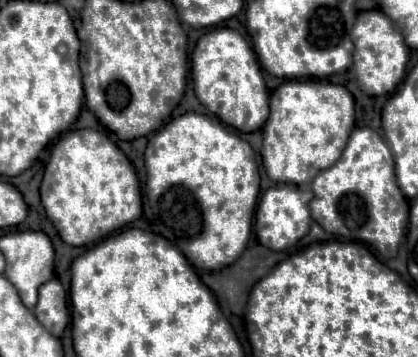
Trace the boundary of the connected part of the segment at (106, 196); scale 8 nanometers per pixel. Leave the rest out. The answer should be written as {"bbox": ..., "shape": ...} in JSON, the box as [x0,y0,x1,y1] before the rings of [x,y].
{"bbox":[40,130,142,246],"shape":[[[72,130],[64,134],[50,152],[50,162],[44,168],[44,178],[40,184],[40,198],[48,218],[58,230],[60,238],[70,246],[86,246],[96,242],[110,232],[134,222],[142,214],[142,198],[138,178],[130,166],[126,154],[108,138],[108,134],[98,130]]]}

